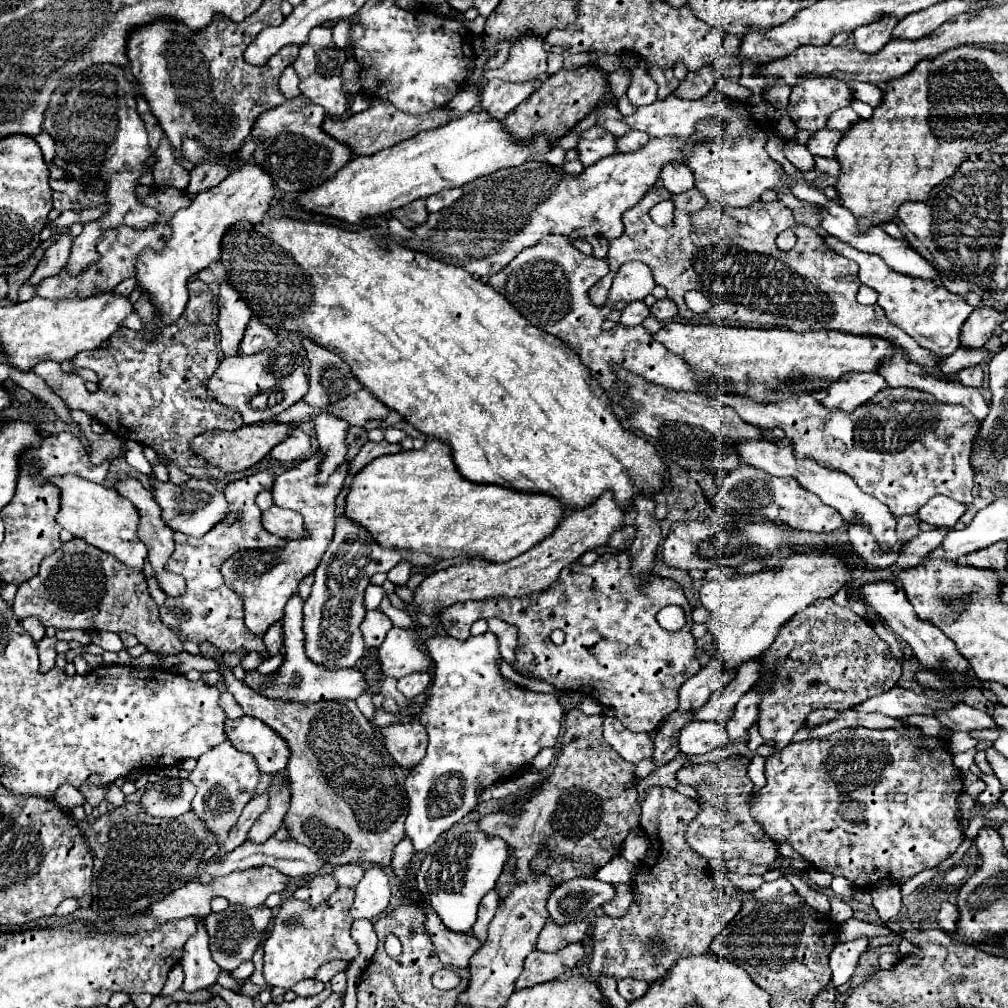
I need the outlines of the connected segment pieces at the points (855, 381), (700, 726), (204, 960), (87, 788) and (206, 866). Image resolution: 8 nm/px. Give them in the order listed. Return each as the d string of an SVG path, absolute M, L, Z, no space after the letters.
M877 371L873 373L849 373L841 379L833 381L827 389L827 397L823 399L825 409L839 409L845 413L853 413L859 405L869 401L877 391L885 389L887 383L881 379Z
M693 721L681 729L679 747L685 755L709 753L727 743L727 731L723 723L717 721Z
M203 921L197 925L197 933L185 943L181 967L185 971L183 991L195 993L201 989L209 989L217 983L221 967L211 959L209 951L209 937L203 929Z
M83 783L79 791L83 793L83 797L85 797L93 807L97 807L97 805L103 801L103 797L105 797L105 789L99 787L99 785L91 785L91 783Z
M275 837L267 839L265 843L259 843L255 845L253 841L245 841L241 843L239 847L235 847L233 851L229 853L221 853L221 855L213 855L209 861L201 861L197 865L197 875L195 879L199 879L201 873L207 873L211 877L219 877L219 875L229 875L233 871L245 871L245 869L251 869L251 867L263 867L263 865L269 865L285 875L291 875L291 877L303 877L303 875L313 875L319 871L321 865L325 865L323 859L319 859L317 853L313 853L309 847L293 841L293 839L287 839L287 841L277 841Z

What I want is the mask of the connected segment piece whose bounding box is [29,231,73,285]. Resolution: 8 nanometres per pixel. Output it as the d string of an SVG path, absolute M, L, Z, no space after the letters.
M59 233L57 235L57 241L45 251L41 263L37 265L35 273L29 277L29 283L37 285L41 279L49 277L49 275L55 275L61 267L65 267L67 263L67 257L71 253L71 243L73 243L73 237L71 233Z

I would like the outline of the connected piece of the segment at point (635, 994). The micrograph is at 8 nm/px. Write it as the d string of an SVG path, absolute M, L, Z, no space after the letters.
M625 977L625 979L621 979L619 983L617 983L617 991L621 993L621 995L631 997L628 1000L633 1000L639 998L643 993L646 993L649 988L649 983L645 983L645 981L639 981L639 979L631 979L631 977Z

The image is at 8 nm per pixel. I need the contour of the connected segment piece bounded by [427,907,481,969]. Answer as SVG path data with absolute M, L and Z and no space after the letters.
M429 907L427 931L431 935L431 941L435 945L439 959L457 969L465 969L469 965L471 955L481 947L481 943L477 939L473 939L473 935L469 935L469 933L447 931L431 907Z

